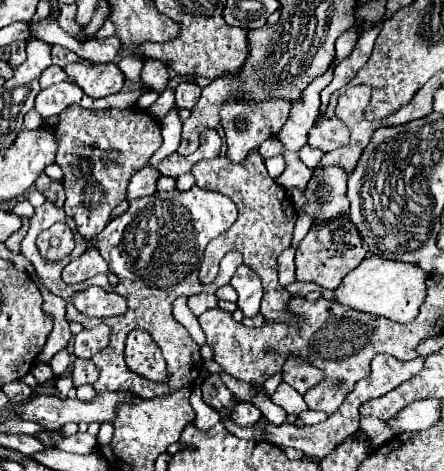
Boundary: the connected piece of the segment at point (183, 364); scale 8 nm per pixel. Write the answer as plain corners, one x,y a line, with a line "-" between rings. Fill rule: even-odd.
192,187
192,191
188,191
188,205
180,205
180,193
178,193
178,201
174,201
174,193
164,193
164,195
150,195
150,197
142,197
136,201
130,201
130,207
126,213
122,213
120,217
112,219
110,225
106,225
106,229
98,235
96,245
102,253
102,257
108,261
110,271
118,277
118,283
111,286
108,278
104,274
98,274
85,282
76,285
67,285
63,279
62,269
74,257
82,255
86,251
86,241
82,239
82,235
76,230
75,222
66,217
64,209
54,207
52,203
44,203
42,207
36,209
34,217
30,219
30,229
26,233
26,237
22,239
22,253
34,263
38,281
53,294
66,300
66,321
76,321
80,325
84,325
84,329
90,329
98,323
106,323
112,327
112,337
110,337
110,345
100,351
98,355
92,357
92,361
96,363
96,367
100,369
100,377
94,383
96,391
134,391
138,397
150,399
150,397
162,397
174,391
180,391
182,387
192,387
194,379
200,375
202,369
202,357
200,357
200,347
192,341
192,337
186,333
186,329
172,317
172,303
176,297
186,295
200,295
200,293
216,293
220,287
228,285
234,271
243,264
242,255
235,252
228,252
223,260
221,260
218,275
212,283
204,285
198,277
198,269
200,269
200,261
204,259
204,249
208,245
210,239
218,237
220,233
224,233
234,221
236,221
238,213
236,213
236,205
234,201
230,201
230,197
224,197
222,193
212,193
212,191
204,191
200,187
-
54,223
67,223
76,237
76,247
74,251
60,261
44,261
44,259
34,259
34,241
36,237
52,227
-
90,285
102,287
108,292
118,293
122,297
128,299
128,311
124,315
118,317
108,317
108,319
98,319
98,317
86,317
86,315
76,311
71,302
71,298
76,291
83,291
-
136,327
144,327
150,331
150,335
154,337
154,341
158,343
158,347
162,349
166,367
168,367
168,377
162,383
154,383
154,381
142,381
140,375
134,375
126,363
124,363
124,339
128,335
128,331
136,329

